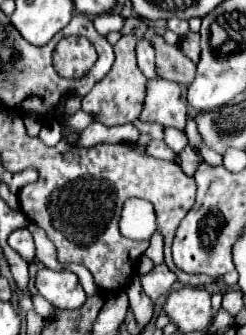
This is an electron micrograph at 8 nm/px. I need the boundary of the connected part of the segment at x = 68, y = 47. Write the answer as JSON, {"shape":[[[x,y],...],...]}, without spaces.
{"shape":[[[65,37],[53,51],[53,67],[61,76],[78,79],[84,76],[98,58],[95,47],[83,37]]]}

